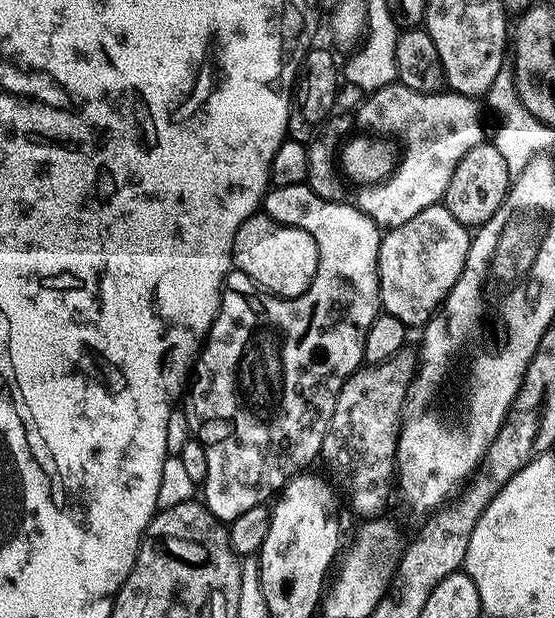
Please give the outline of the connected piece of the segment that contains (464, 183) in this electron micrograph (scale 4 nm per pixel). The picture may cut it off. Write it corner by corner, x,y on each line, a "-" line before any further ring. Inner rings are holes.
485,142
462,154
462,162
458,162
458,166
454,166
454,174
450,174
450,186
446,186
442,203
465,228
475,230
490,218
494,218
494,214
498,214
513,180
513,176
508,173
506,161
495,143

